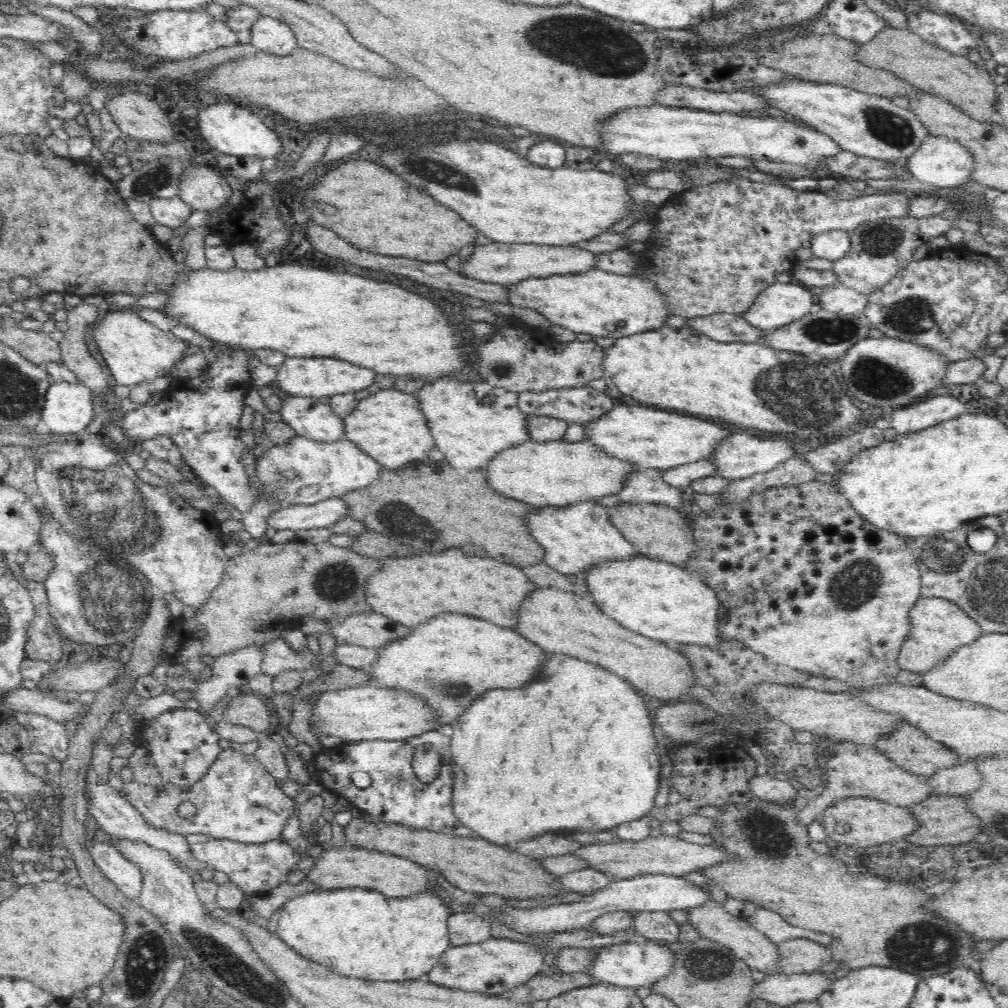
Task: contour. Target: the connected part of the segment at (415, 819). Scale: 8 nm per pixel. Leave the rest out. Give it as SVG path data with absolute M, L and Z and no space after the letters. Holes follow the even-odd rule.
M431 731L426 734L420 734L406 740L363 740L359 742L344 742L338 747L323 748L321 755L314 771L314 779L323 786L324 791L333 793L347 800L354 808L357 808L363 815L368 814L372 817L372 822L380 825L399 825L406 827L410 831L430 831L430 833L440 833L458 837L470 837L472 831L466 829L458 821L458 818L453 812L453 766L451 762L452 754L450 750L451 734L450 731ZM418 746L434 746L441 754L441 767L436 778L433 778L429 783L426 783L418 777L418 773L412 767L414 760L414 750ZM352 772L368 772L371 778L371 783L366 788L358 788L354 785L350 774Z

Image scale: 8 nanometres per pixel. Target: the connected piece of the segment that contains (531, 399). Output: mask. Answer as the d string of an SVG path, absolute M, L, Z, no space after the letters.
M589 385L584 388L546 391L519 395L521 410L530 416L554 417L582 425L600 420L616 407L616 402L612 400L614 398Z

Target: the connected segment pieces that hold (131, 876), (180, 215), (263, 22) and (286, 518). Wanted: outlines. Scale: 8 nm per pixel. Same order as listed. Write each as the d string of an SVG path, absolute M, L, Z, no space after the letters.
M96 842L90 850L95 864L106 873L106 877L112 880L127 898L138 901L144 885L142 867L112 845Z
M180 197L156 198L148 204L157 224L168 226L172 230L176 228L181 231L186 220L194 214L194 209Z
M264 16L250 30L250 42L268 54L286 56L297 47L297 38L290 25L281 20Z
M332 497L316 504L290 504L286 508L275 509L268 518L268 526L276 531L310 530L310 528L330 528L350 516L350 505L343 497Z

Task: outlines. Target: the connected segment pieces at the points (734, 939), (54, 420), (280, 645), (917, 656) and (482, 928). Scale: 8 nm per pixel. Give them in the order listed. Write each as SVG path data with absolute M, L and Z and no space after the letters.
M710 902L702 908L685 911L692 928L696 929L702 937L710 939L732 950L752 970L758 970L765 976L774 976L782 973L781 951L766 935L758 929L750 926L741 917L734 917L725 911L724 907L717 902Z
M55 383L46 392L42 428L56 434L76 434L94 420L94 394L86 386Z
M280 636L274 642L266 644L266 650L262 655L261 672L272 677L283 670L296 669L304 672L314 668L316 658L318 656L310 648L308 648L308 654L296 654Z
M921 597L913 610L910 610L910 616L914 628L900 650L898 664L904 670L920 675L940 666L946 658L950 658L962 646L974 644L983 634L981 626L960 610L958 605L942 598Z
M451 913L447 920L449 943L452 946L480 944L490 940L491 923L480 913Z

